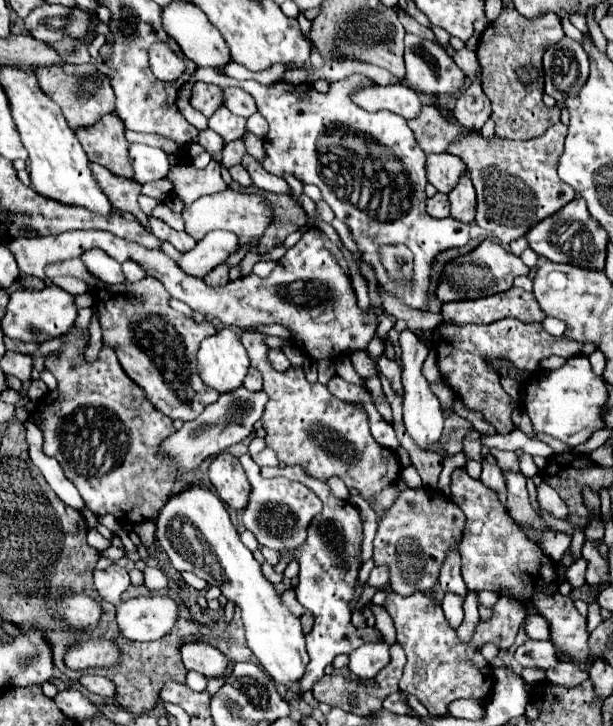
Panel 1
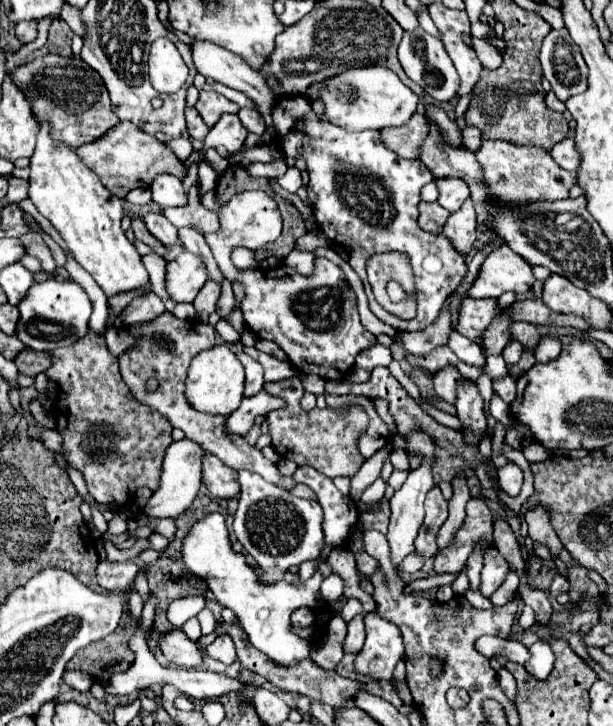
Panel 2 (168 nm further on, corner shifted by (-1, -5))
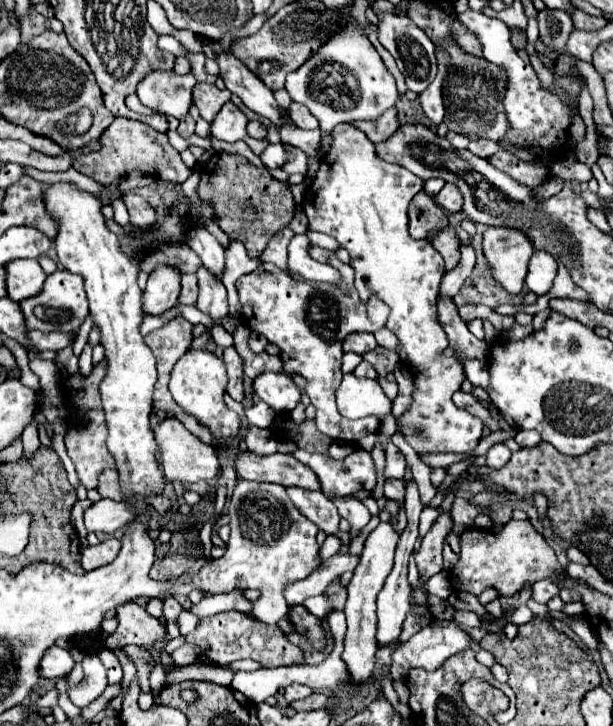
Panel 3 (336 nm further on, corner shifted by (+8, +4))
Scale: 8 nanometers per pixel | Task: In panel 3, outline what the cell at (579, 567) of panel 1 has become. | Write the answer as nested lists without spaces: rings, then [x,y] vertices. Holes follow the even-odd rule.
[[[540,580],[532,586],[532,598],[538,602],[538,604],[546,604],[550,598],[558,596],[558,588],[550,582],[550,580]]]

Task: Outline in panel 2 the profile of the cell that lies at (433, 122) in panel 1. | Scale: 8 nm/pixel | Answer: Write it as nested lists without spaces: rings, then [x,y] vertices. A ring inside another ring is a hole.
[[[415,113],[403,127],[389,127],[383,131],[383,141],[405,159],[419,159],[421,145],[429,135],[429,123],[425,115]]]

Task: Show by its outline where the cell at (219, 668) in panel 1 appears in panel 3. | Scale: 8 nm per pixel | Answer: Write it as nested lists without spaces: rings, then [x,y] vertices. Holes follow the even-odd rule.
[[[126,602],[116,608],[116,618],[118,618],[118,628],[114,634],[108,636],[106,646],[122,648],[126,644],[154,644],[164,638],[164,628],[156,618],[152,618],[142,606],[136,602]]]

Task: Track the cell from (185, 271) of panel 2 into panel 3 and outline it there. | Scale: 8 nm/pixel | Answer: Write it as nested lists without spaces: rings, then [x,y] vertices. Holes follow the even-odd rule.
[[[158,266],[148,278],[144,296],[142,296],[142,310],[148,316],[158,316],[170,306],[178,302],[180,294],[180,274],[170,266]]]

